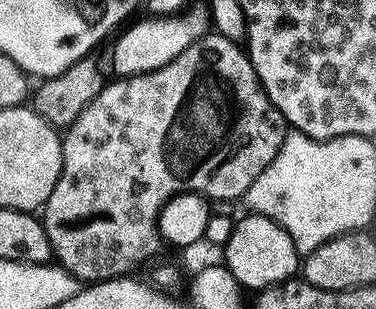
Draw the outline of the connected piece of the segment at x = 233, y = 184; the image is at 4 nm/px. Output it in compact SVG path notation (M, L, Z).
M218 33L204 35L198 43L185 49L177 61L165 65L163 69L144 75L119 77L114 81L116 83L108 82L75 123L66 129L63 139L63 172L57 181L57 189L53 189L53 197L49 197L47 206L41 212L43 228L45 233L49 233L49 241L53 245L54 262L83 285L106 283L108 279L130 276L146 259L154 257L155 250L161 247L161 236L157 228L159 213L170 199L184 190L183 183L223 183L225 198L239 199L243 194L246 196L263 179L263 170L275 160L289 134L283 114L275 108L273 101L269 101L253 69L250 54L240 44L229 41Z

